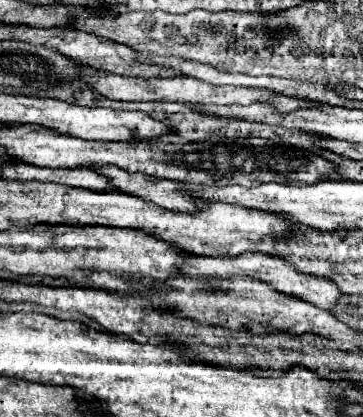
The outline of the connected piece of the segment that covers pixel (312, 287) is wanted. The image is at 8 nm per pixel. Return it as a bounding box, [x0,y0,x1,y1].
[177,252,341,310]

